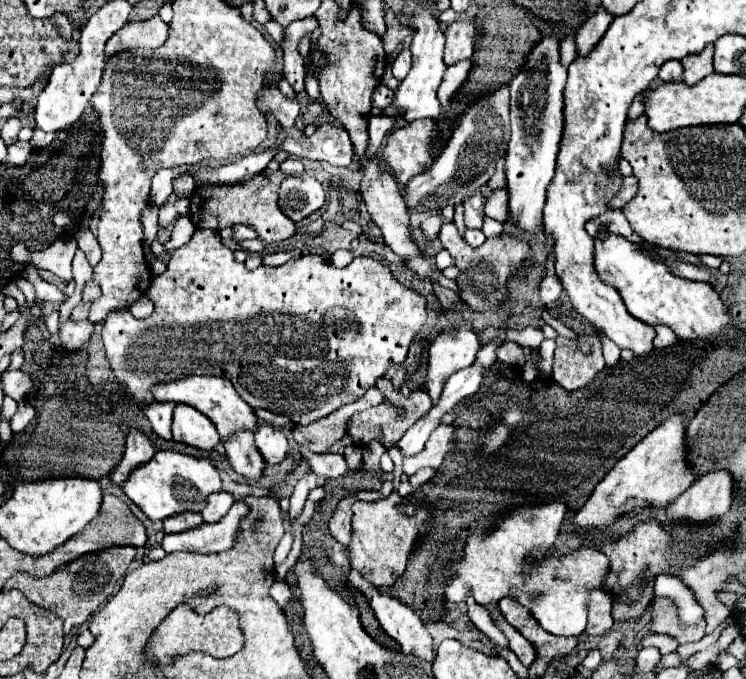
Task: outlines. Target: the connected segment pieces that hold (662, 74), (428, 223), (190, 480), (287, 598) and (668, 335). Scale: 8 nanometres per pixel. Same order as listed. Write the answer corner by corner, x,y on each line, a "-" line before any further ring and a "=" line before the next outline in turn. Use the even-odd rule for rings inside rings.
669,60
659,70
659,78
663,82
679,82
681,74
683,74
683,70
681,70
681,62
679,60
=
429,216
427,220
423,220
421,230
425,232
425,240
427,240
427,242
429,242
429,240
435,240
435,238
431,238
431,236
437,236
437,234
439,234
439,230
441,230
441,220
439,220
437,216
=
159,450
155,452
153,460
133,470
131,478
123,486
123,492
129,496
133,504
141,508
141,512
149,520
157,522
181,512
199,514
207,504
207,496
213,492
223,492
223,484
221,484
221,476
217,468
209,460
205,458
197,460
193,456
185,456
179,452
=
275,580
273,586
271,586
271,590
269,590
269,596
277,602
279,608
285,608
285,606
291,602
293,592
291,592
291,588
287,586
285,580
=
657,326
655,332
657,332
657,336
655,336
653,342
655,342
655,348
659,348
659,350
663,350
663,348
673,346
679,342
677,336
673,334
673,330
669,330
667,326

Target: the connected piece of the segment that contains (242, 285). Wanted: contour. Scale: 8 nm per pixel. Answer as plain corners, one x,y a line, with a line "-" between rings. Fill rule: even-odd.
197,230
193,234
191,242
177,248
169,258
167,270
161,276
153,276
153,282
149,284
147,296
155,304
155,310
149,318
137,320
137,318
133,318
133,314
129,310
113,310
103,320
101,338
103,338
103,344
105,344
105,352
107,352
111,372
117,378
117,390
123,392
123,402
127,402
127,404
131,402
131,406
149,406
149,404
155,402
155,398
151,394
151,386
171,382
171,380
181,380
189,374
225,376
233,382
237,394
247,404
251,404
253,408
267,408
267,410
273,410
277,414
287,414
287,416
291,416
291,420
295,424
311,424
313,420
319,420
319,418
331,414
333,410
341,408
343,404
349,404
349,402
361,398
365,394
365,390
375,386
377,378
387,374
391,368
401,366
403,360
407,358
407,350
409,350
409,344
413,342
413,336
425,324
425,318
427,318
425,296
417,294
415,290
405,288
403,284
399,284
391,276
389,268
383,262
379,262
371,256
359,256
351,264
347,264
345,268
335,268
333,264
325,262
325,258
321,258
317,254
301,254
299,258
289,260
289,262
285,262
283,266
277,266
277,268
259,266
255,270
247,270
245,264
235,262
233,252
221,242
219,234
213,232
213,230

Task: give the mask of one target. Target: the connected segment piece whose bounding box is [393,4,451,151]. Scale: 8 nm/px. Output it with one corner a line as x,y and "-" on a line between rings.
427,4
423,8
419,8
415,12
415,36
413,36
413,42
411,42
411,52
413,52
413,66
407,74
407,78
401,82
401,86
395,90
395,104
399,108
405,108
405,120
413,122
417,118
433,118
443,127
443,142
441,142
441,151
447,146
447,143
451,136
447,124
441,120
441,104
437,100
437,88
441,84
441,78
443,78
443,72
445,72
445,62
443,62
443,46
445,46
445,36
443,32
439,30
439,24
433,16
433,8

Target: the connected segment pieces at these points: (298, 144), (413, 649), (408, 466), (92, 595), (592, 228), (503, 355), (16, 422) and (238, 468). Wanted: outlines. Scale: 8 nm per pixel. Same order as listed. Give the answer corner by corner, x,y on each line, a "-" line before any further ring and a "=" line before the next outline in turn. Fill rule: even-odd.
323,124
309,138
293,130
291,134
285,132
285,140
279,148
301,158
329,162
333,166
349,166
353,160
353,146
349,134
343,126
335,124
=
351,568
351,570
347,572
347,580
349,580
351,586
355,586
357,590
363,592
363,596
367,598
367,602
369,602
369,606
371,606
371,610
373,610
377,622
379,622
379,628
381,628
389,638
393,638
395,642
399,642
403,654
413,654
413,656
423,658
423,660
429,660
429,662
433,660
433,638
429,636
425,624
421,622
421,618
419,618
413,610
407,610
399,600
395,600
395,598
391,598
391,596
387,596
387,594
381,594
381,592
379,592
371,582
367,582
367,580
361,576
361,572
355,570
355,568
=
439,426
439,428
435,428
435,430
431,432
429,442
425,444
425,448
423,448
417,456
403,460
403,472
405,472
407,476
411,476
411,474
415,474
417,470
421,470
421,468
425,468
425,466
439,468
439,466
443,464
445,454
447,454
449,448
451,448
453,432
455,432
453,426
=
117,546
115,550
105,550
101,554
87,554
85,558
79,558
77,562
63,566
61,570
57,570
57,574
51,574
49,578
29,578
29,574
17,574
17,578
5,582
3,588
5,590
17,588
31,602
63,618
65,634
69,634
73,628
85,624
87,618
113,596
117,584
127,574
129,564
135,560
135,552
137,550
131,546
=
611,210
611,212
605,212
597,218
587,220
585,230
591,238
603,236
603,234
617,234
617,236
629,238
631,242
643,242
643,238
633,232
633,228
629,226
629,222
627,222
627,218
623,216
621,210
=
505,342
501,344
499,352
497,352
497,358
501,362
507,362
507,364
517,364
517,366
523,366
525,364
525,352
519,344
515,342
=
21,402
21,404
19,404
19,410
17,410
17,412
13,414
13,418
11,418
11,428
13,428
13,432
21,432
21,430
33,420
33,416
35,416
33,406
=
241,434
241,438
233,438
233,442
225,442
225,456
237,474
251,480
263,476
265,460
261,458
255,446
253,434

